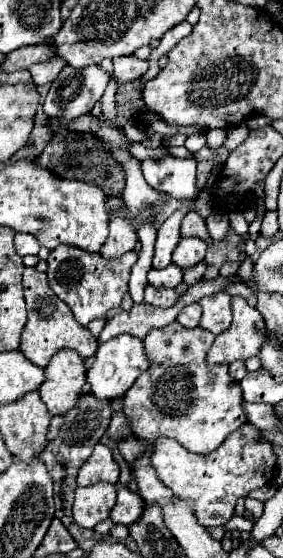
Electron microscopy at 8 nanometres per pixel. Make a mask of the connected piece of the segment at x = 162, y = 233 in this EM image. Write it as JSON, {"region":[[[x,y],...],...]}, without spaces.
{"region":[[[175,211],[157,231],[157,241],[155,241],[155,257],[153,257],[153,267],[163,269],[171,263],[171,253],[177,247],[181,235],[179,227],[185,217],[185,211]]]}

